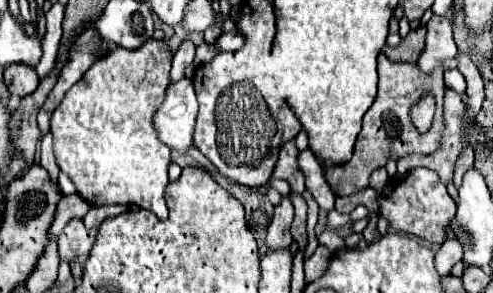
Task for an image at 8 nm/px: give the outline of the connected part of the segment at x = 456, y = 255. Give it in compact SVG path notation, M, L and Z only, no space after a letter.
M446 240L434 256L434 266L440 276L448 276L450 268L462 260L462 244L458 240Z

